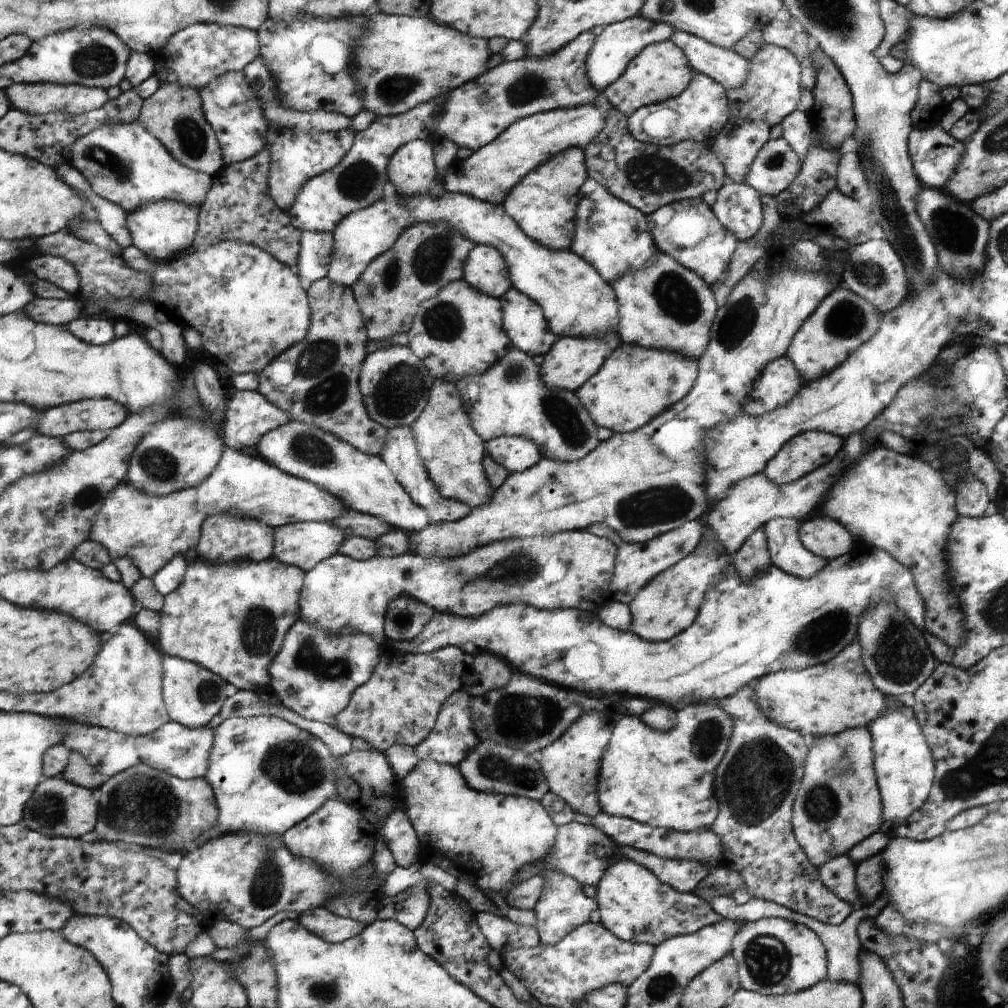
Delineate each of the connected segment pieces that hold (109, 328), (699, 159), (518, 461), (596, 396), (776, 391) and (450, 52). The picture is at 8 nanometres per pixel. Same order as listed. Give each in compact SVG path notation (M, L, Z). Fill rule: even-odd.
M79 318L68 327L76 336L90 344L107 345L116 340L116 326L106 318Z
M618 110L608 112L607 126L586 148L587 176L603 184L612 196L651 215L665 204L700 198L704 192L720 190L728 181L726 169L707 142L685 140L674 146L656 146L632 138L628 117Z
M502 435L486 442L486 454L511 473L524 472L543 458L543 450L522 436Z
M623 343L575 393L598 427L614 433L634 432L672 404L679 403L692 390L698 378L697 362L696 358L686 358L676 352Z
M788 357L772 360L764 368L763 374L756 378L748 400L744 400L744 413L755 417L764 416L766 412L772 412L794 400L805 383Z
M375 13L366 20L366 32L356 42L354 60L358 64L356 78L362 86L364 95L364 109L372 112L375 118L378 116L396 116L411 111L412 108L449 94L455 88L463 84L475 82L484 72L487 72L486 64L491 58L488 50L488 39L474 38L454 30L452 26L442 26L429 17L409 17L408 15L389 15Z

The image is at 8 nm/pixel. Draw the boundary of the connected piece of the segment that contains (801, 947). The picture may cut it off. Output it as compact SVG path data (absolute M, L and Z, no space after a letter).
M767 917L757 921L742 921L734 938L731 955L738 961L740 985L744 990L763 995L796 994L827 979L827 950L813 930L781 917Z

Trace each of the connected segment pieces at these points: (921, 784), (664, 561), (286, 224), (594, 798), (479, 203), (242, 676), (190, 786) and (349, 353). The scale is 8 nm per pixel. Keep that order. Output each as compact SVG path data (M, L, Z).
M903 705L886 708L867 729L872 739L873 766L883 802L883 824L878 831L891 839L896 828L926 802L934 782L935 762L913 708Z
M693 520L682 524L675 530L666 532L664 535L656 536L648 542L632 543L624 542L620 534L615 529L608 528L607 525L591 524L588 528L585 528L586 532L607 538L619 545L619 558L615 560L615 575L612 577L612 584L608 590L610 590L610 599L625 605L629 605L634 596L656 576L662 575L668 568L690 555L699 546L700 540L703 539L704 529L705 527L698 520Z
M267 149L260 151L258 155L254 155L251 159L244 160L244 162L226 165L220 172L217 172L214 175L212 192L210 192L206 204L201 206L200 230L197 234L196 246L205 249L217 242L222 242L222 240L243 240L246 244L257 246L271 253L282 264L289 267L296 266L296 260L298 260L300 252L300 235L303 232L294 226L294 222L292 222L287 212L280 210L274 200L270 198L268 176L270 176L270 152Z
M594 710L584 714L584 720L575 721L576 724L571 724L572 732L568 732L568 736L560 736L560 740L555 740L556 744L550 744L548 748L543 748L544 752L538 754L541 756L540 764L547 773L551 792L568 802L576 813L594 818L601 811L597 790L602 756L615 724L607 712Z
M446 191L440 198L432 198L429 194L424 196L416 194L416 196L403 198L403 201L406 208L408 208L408 214L416 222L444 220L450 226L454 226L462 236L470 238L474 244L486 244L499 249L504 256L504 260L507 261L512 287L516 287L520 292L531 297L533 301L540 305L540 308L543 308L547 323L558 338L604 336L607 332L617 332L618 323L620 322L620 304L616 300L616 292L612 290L611 284L608 284L600 276L599 271L589 261L585 261L583 257L578 256L575 252L570 250L550 250L536 244L536 241L532 240L519 227L519 224L512 220L511 216L508 216L503 204L492 204L473 196L451 193L450 191Z
M200 556L188 567L184 584L166 597L162 612L161 638L157 641L164 654L189 660L219 673L239 689L262 693L272 684L271 666L282 648L284 636L300 616L303 569L282 564L272 556L264 562L240 560L235 565L214 566Z
M141 764L110 777L101 791L103 793L99 801L102 808L96 832L104 841L139 848L164 848L166 852L176 850L184 854L187 846L191 846L196 838L200 838L202 834L208 837L220 820L221 810L215 788L207 778L183 779L153 766Z
M327 277L308 288L312 306L312 324L308 334L296 348L288 348L259 374L258 392L279 409L288 412L291 420L314 424L316 428L339 437L360 452L379 456L387 443L388 429L368 416L360 394L358 379L366 358L367 328L358 310L354 289L340 286Z

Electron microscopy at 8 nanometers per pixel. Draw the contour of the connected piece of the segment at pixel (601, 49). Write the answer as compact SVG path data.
M640 15L601 28L595 37L596 52L592 52L592 86L599 93L610 87L624 74L632 59L638 58L651 44L670 40L674 34L671 24L652 22Z

